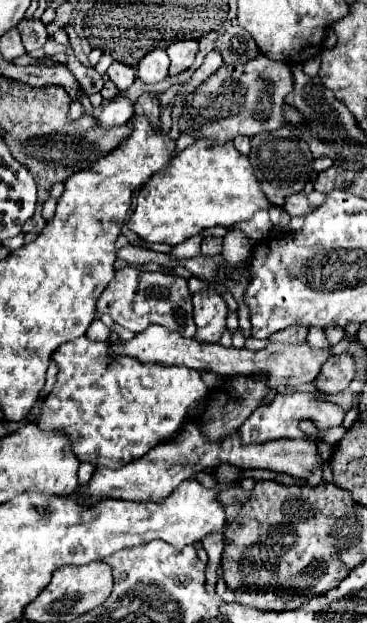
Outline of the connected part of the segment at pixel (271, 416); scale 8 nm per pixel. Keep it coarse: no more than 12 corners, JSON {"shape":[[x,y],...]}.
{"shape":[[321,393],[277,395],[239,427],[241,441],[303,437],[301,419],[342,425],[343,409]]}

